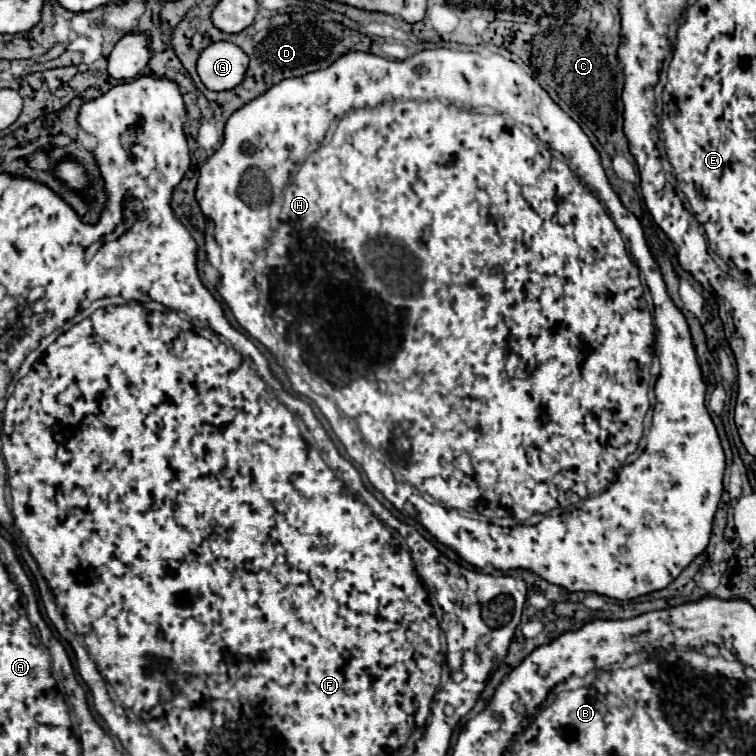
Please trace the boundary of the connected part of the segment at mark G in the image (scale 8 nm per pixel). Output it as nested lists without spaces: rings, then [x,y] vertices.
[[[214,42],[198,58],[198,76],[214,92],[238,86],[244,80],[246,68],[246,52],[232,42]]]

